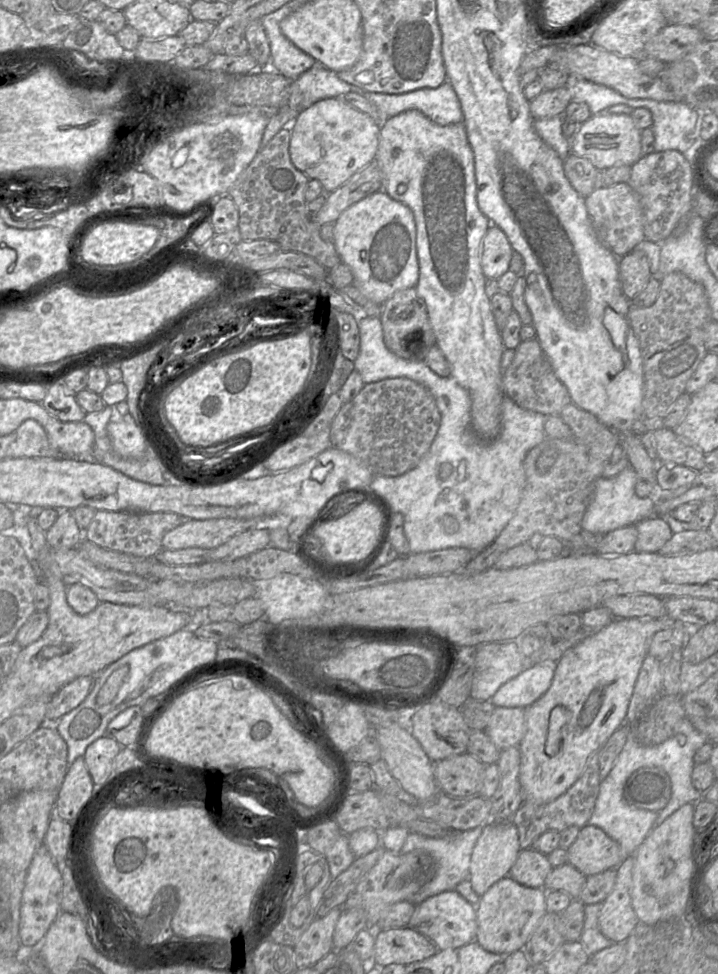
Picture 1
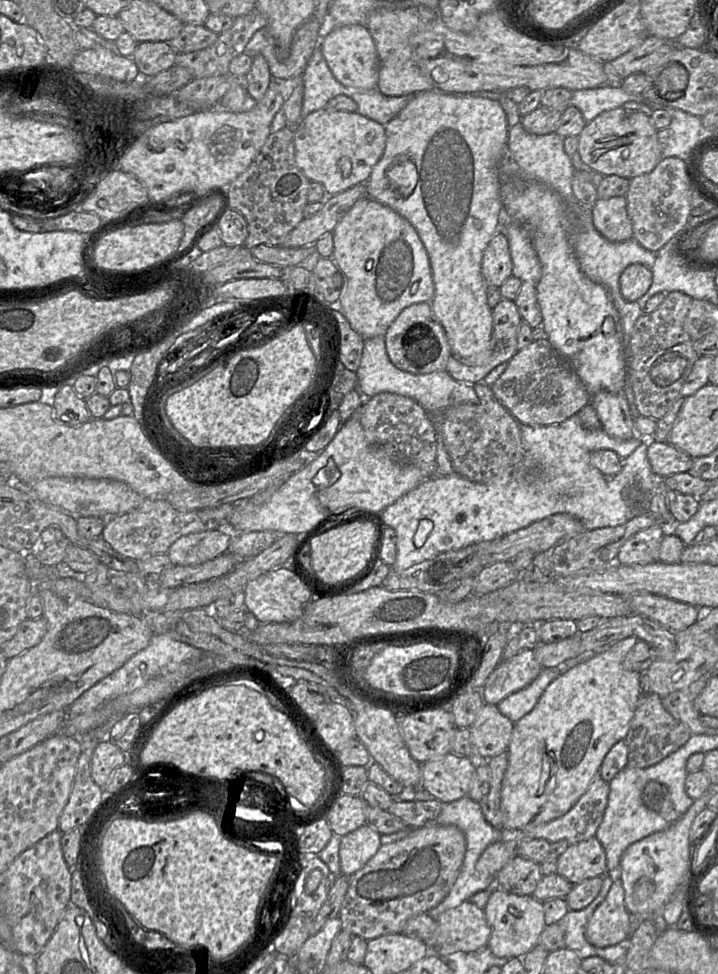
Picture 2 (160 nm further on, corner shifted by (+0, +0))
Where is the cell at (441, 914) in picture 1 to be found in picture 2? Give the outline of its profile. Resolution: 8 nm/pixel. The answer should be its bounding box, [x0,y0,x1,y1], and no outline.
[426,901,491,957]

